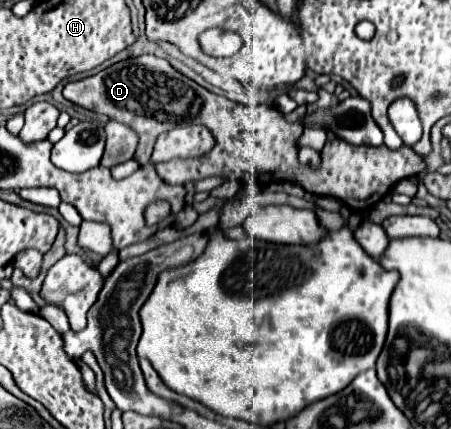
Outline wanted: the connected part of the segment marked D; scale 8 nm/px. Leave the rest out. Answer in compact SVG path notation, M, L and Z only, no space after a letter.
M154 54L128 58L88 76L86 80L68 82L64 86L64 98L130 126L140 138L134 154L134 160L140 166L150 164L154 142L160 132L180 124L202 124L212 128L216 146L206 156L154 164L158 176L172 184L178 182L178 176L220 176L226 180L244 176L244 182L254 182L258 188L282 180L294 182L316 196L336 196L352 210L366 210L368 200L370 208L376 206L398 180L426 172L424 158L410 146L402 146L400 150L390 150L386 146L352 146L338 136L326 142L316 168L302 166L298 162L298 138L302 134L300 122L288 124L276 106L244 106L212 94L172 68L168 60Z

